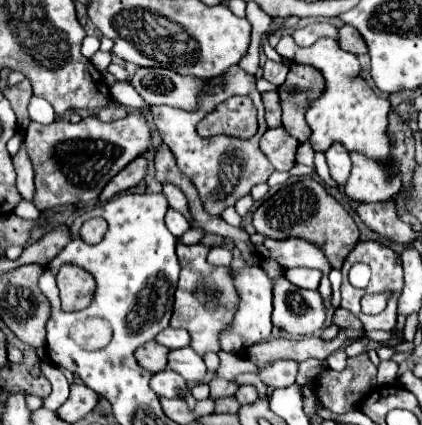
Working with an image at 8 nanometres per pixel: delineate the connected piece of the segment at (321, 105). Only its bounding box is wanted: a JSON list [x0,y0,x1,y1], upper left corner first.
[276,37,390,166]

